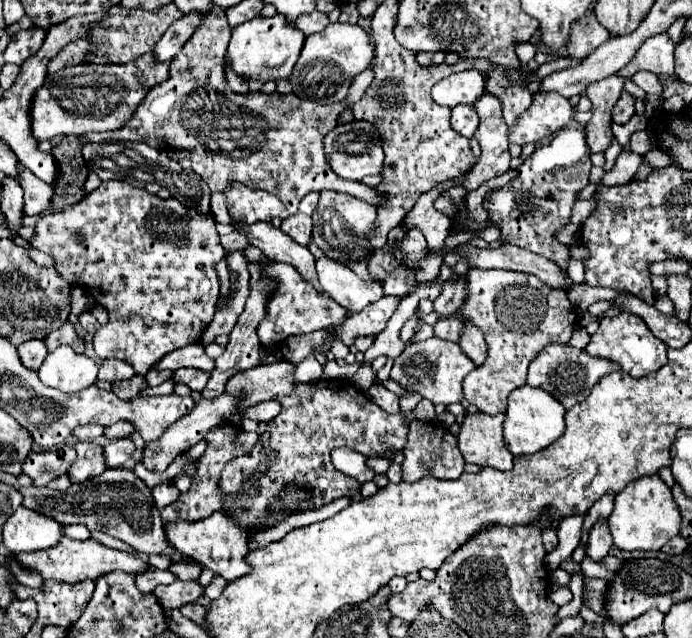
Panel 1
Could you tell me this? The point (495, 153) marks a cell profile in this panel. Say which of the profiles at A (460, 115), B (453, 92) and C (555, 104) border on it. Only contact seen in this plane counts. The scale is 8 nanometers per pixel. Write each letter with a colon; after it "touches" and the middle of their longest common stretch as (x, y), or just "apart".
A: touches (478, 118)
B: touches (479, 96)
C: touches (508, 136)

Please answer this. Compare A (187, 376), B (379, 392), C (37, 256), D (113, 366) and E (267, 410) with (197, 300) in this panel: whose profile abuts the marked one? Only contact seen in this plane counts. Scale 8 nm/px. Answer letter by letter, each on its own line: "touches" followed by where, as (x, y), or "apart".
A: apart
B: apart
C: touches (45, 253)
D: touches (122, 361)
E: apart

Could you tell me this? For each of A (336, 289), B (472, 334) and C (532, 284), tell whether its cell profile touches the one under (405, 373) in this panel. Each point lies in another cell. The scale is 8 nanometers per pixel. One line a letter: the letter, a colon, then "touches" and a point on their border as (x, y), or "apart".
A: apart
B: touches (466, 354)
C: touches (463, 379)

